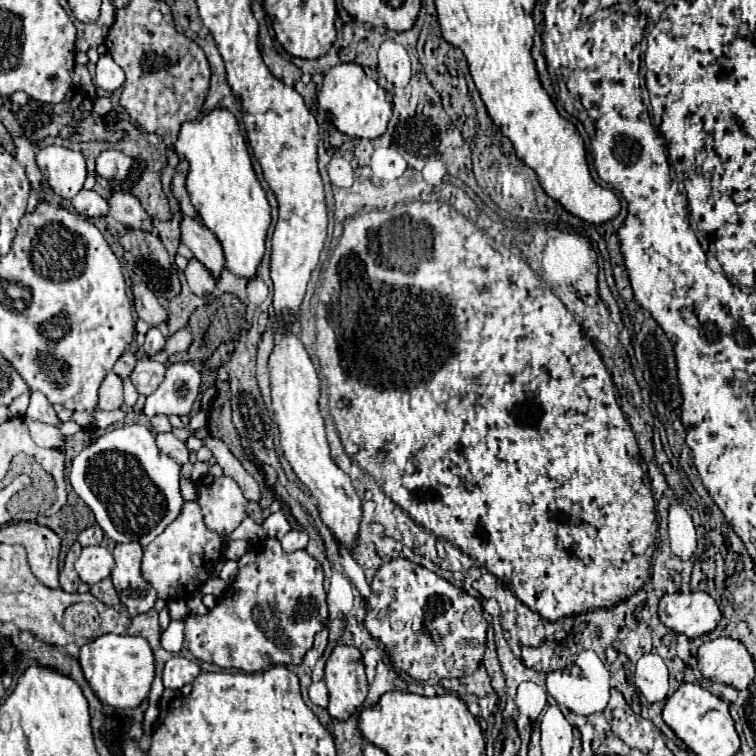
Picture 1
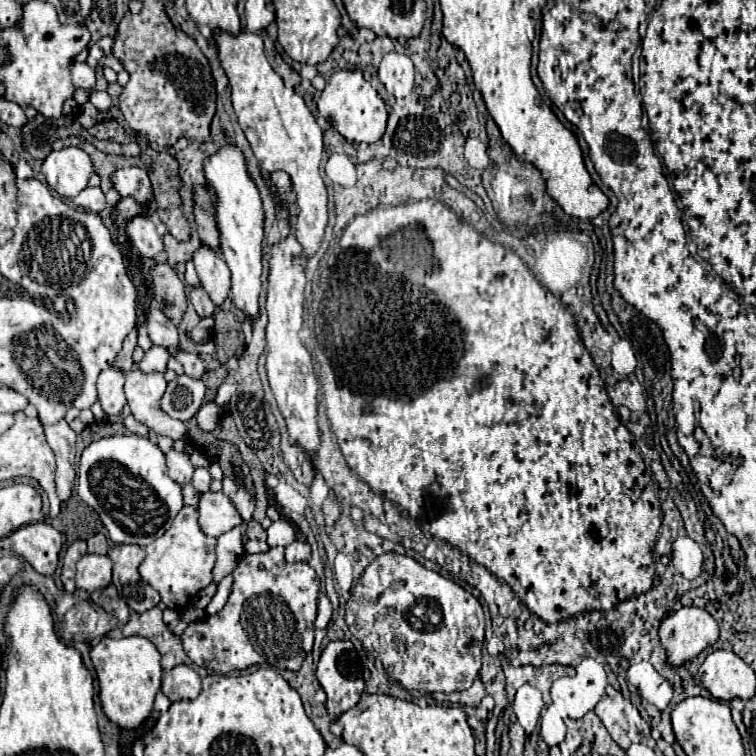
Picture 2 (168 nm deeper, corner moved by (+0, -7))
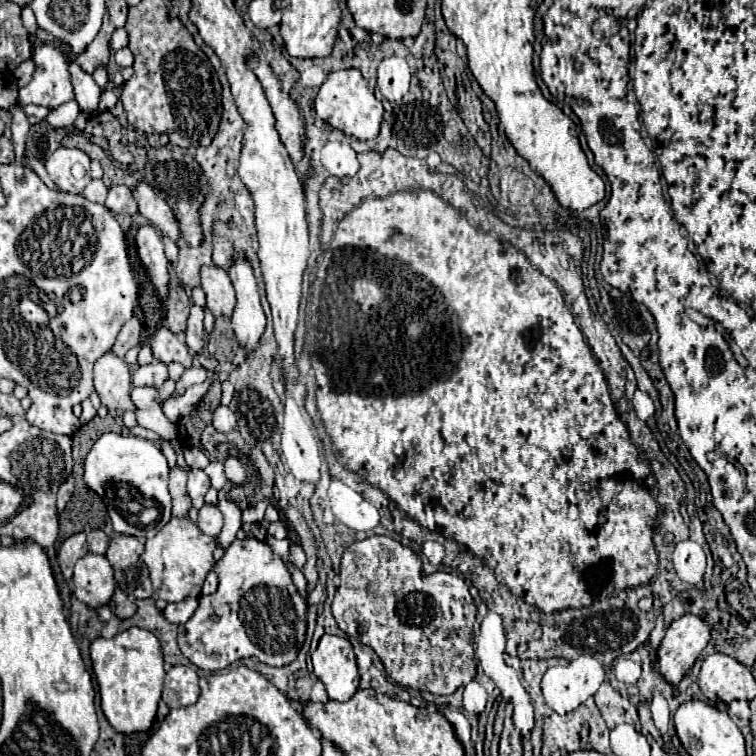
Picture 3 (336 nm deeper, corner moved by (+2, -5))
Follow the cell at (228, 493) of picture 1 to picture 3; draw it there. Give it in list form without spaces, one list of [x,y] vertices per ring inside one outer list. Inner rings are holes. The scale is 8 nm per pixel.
[[[205,504],[201,510],[199,510],[199,524],[203,534],[211,536],[211,538],[217,538],[221,528],[223,528],[223,514],[219,512],[217,506],[209,506]]]

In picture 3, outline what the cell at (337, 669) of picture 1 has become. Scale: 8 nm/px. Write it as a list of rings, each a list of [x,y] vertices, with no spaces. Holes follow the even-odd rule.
[[[325,634],[313,652],[315,676],[325,684],[331,700],[345,702],[359,688],[359,670],[347,638]]]

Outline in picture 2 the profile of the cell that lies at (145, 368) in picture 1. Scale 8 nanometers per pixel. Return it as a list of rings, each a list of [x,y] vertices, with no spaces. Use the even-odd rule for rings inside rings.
[[[133,368],[125,372],[125,396],[131,406],[131,414],[149,426],[155,434],[171,436],[173,440],[185,438],[185,424],[173,426],[173,420],[159,410],[159,400],[165,392],[167,380],[163,374],[153,372],[141,372],[139,368]]]

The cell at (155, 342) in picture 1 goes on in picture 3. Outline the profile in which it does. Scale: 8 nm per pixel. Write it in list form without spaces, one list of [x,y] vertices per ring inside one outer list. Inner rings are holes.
[[[151,362],[147,366],[139,366],[133,374],[135,386],[151,386],[161,388],[161,384],[167,380],[167,366],[163,362]]]

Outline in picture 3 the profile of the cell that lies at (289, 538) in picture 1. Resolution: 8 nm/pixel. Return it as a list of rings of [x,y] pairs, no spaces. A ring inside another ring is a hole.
[[[293,544],[293,546],[291,546],[289,560],[291,560],[291,564],[293,564],[293,566],[297,566],[299,570],[305,566],[305,552],[303,552],[303,548],[301,548],[299,544]]]

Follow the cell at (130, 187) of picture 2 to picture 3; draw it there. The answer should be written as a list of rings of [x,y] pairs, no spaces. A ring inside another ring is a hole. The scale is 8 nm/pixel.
[[[139,184],[137,190],[133,192],[133,196],[135,196],[137,204],[139,204],[139,212],[155,228],[159,228],[165,236],[169,236],[175,244],[179,244],[181,230],[179,230],[179,222],[173,216],[173,210],[169,208],[169,204],[163,198],[159,198],[149,184]]]

